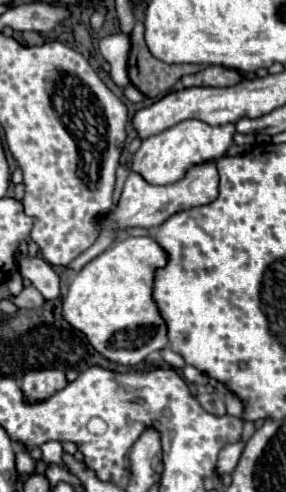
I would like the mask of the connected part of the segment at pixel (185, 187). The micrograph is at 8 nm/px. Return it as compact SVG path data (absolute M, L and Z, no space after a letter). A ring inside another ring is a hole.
M215 160L191 166L181 180L177 180L175 184L167 184L167 186L149 184L143 180L143 176L139 172L131 170L125 180L125 186L121 190L119 202L105 216L97 216L95 220L97 220L99 228L105 228L105 226L115 226L117 230L127 230L127 228L137 228L137 226L155 228L155 226L163 224L169 216L173 216L181 210L211 204L217 196L219 196L219 172L217 172Z

